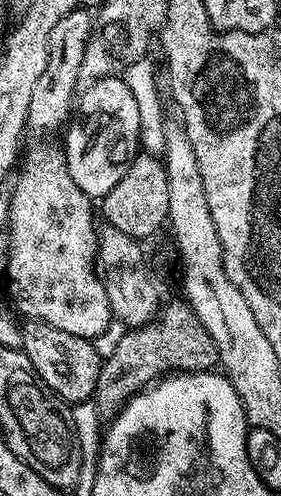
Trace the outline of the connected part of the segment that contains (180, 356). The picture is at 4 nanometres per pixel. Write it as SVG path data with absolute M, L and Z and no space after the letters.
M165 302L156 313L156 318L151 319L146 325L133 327L125 330L122 341L114 345L114 353L110 353L101 362L98 381L96 382L96 393L94 400L101 416L115 417L123 409L125 403L132 399L138 392L143 391L145 387L151 387L161 377L169 373L187 373L189 371L210 371L220 362L220 354L202 321L188 306L187 302L180 303Z

